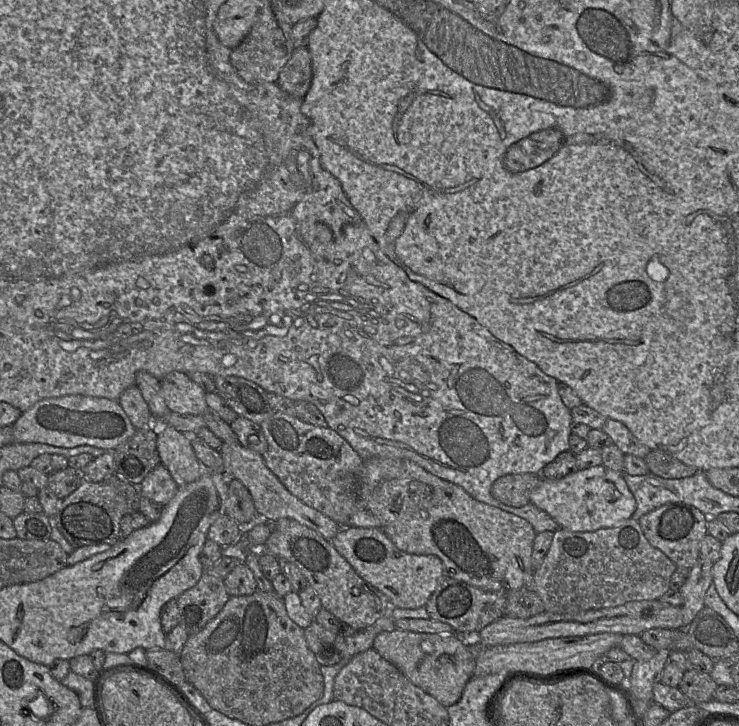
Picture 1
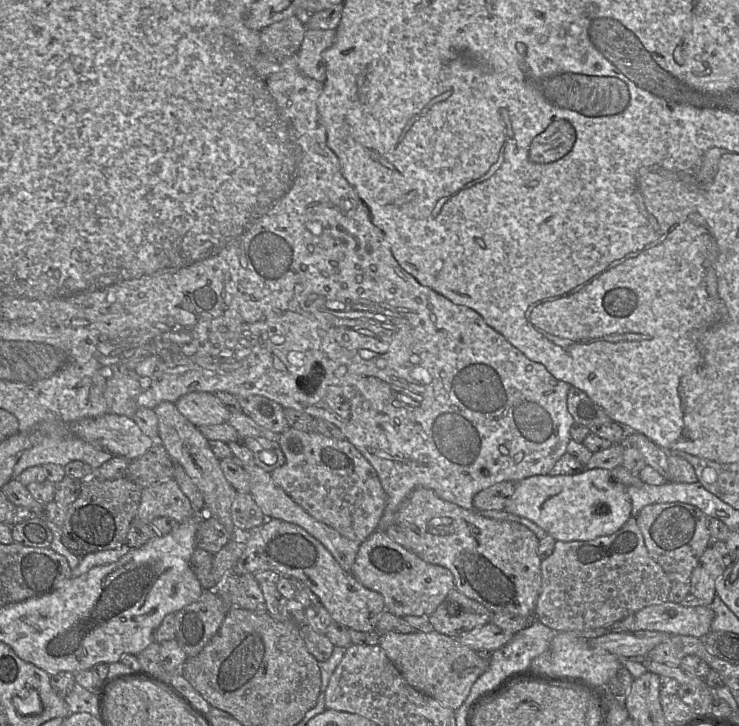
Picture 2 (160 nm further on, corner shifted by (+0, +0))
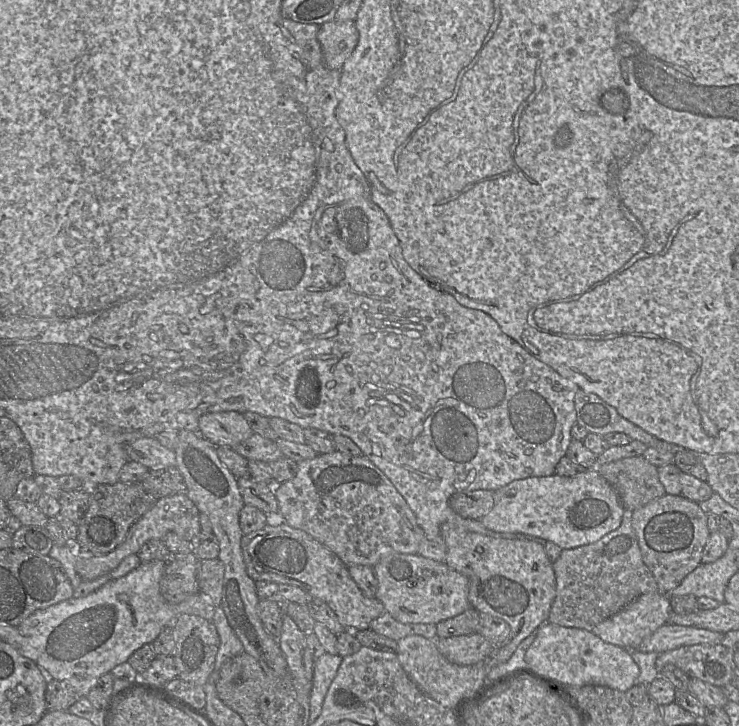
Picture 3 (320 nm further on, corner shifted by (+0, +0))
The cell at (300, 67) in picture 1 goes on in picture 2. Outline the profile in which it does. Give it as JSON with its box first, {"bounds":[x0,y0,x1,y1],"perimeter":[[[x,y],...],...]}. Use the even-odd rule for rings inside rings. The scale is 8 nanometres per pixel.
{"bounds":[297,29,335,82],"perimeter":[[[334,29],[306,31],[297,52],[298,68],[305,76],[325,82],[326,64],[323,56],[324,52],[334,44],[335,37]]]}

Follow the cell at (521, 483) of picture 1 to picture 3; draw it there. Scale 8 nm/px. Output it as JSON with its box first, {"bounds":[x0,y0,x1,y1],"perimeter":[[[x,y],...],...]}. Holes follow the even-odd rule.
{"bounds":[449,490,495,520],"perimeter":[[[474,490],[458,493],[449,499],[451,509],[466,519],[480,520],[495,503],[495,491]]]}

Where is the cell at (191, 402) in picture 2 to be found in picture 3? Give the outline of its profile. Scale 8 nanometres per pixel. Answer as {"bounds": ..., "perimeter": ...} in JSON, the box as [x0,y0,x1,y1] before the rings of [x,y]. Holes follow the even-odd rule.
{"bounds":[198,411,254,448],"perimeter":[[[222,411],[204,414],[199,419],[198,432],[214,446],[235,448],[254,432],[242,413]]]}

